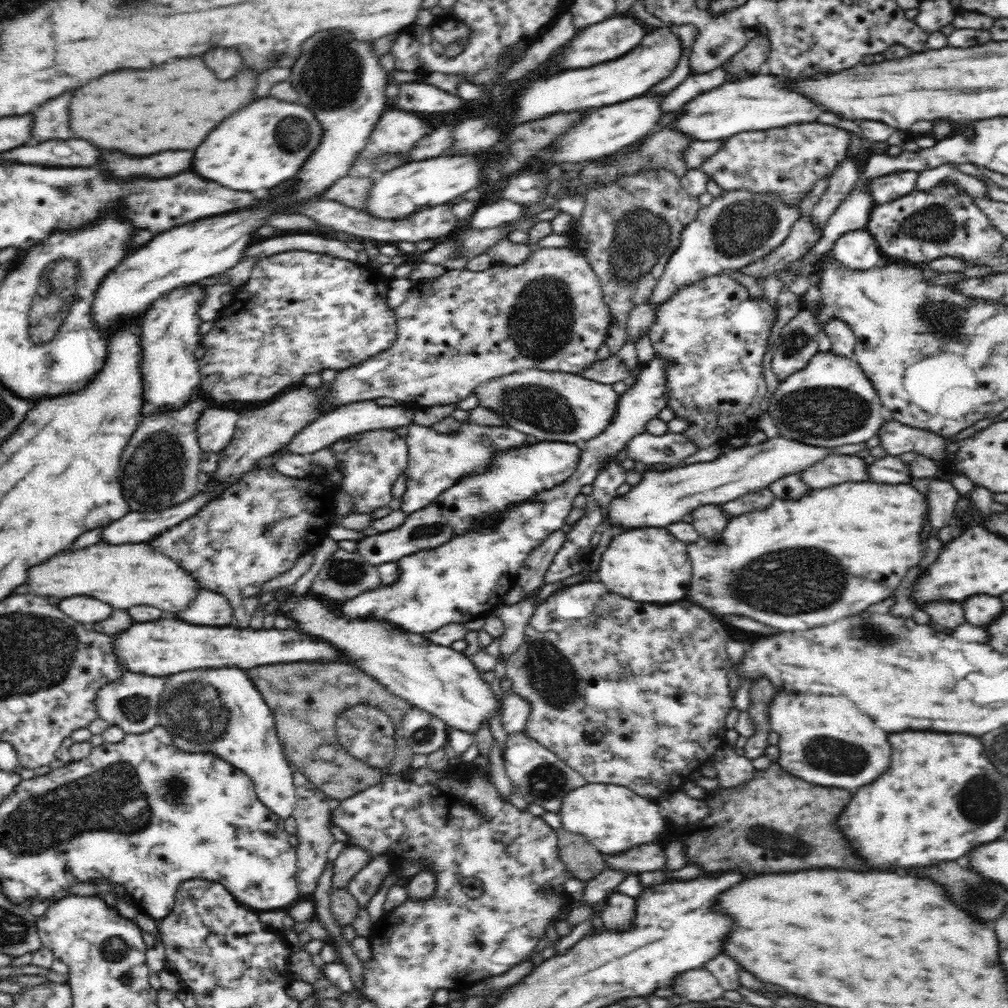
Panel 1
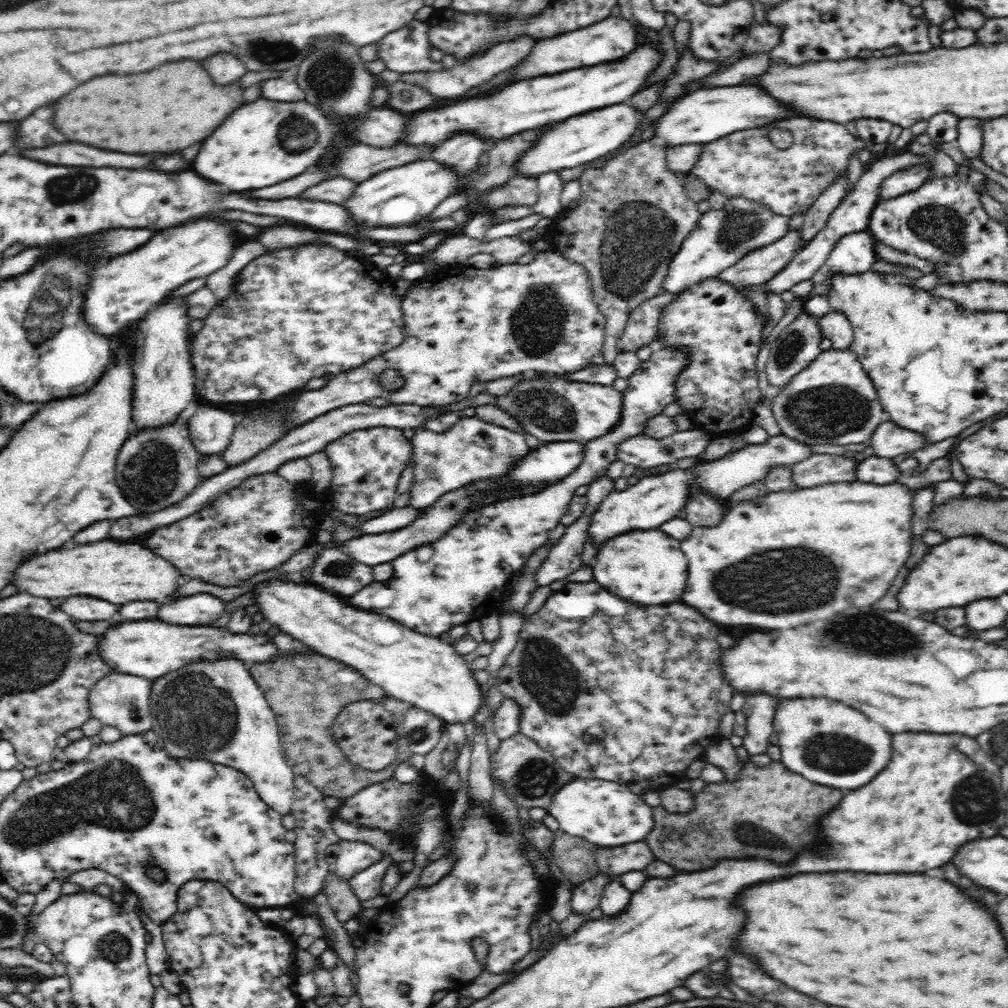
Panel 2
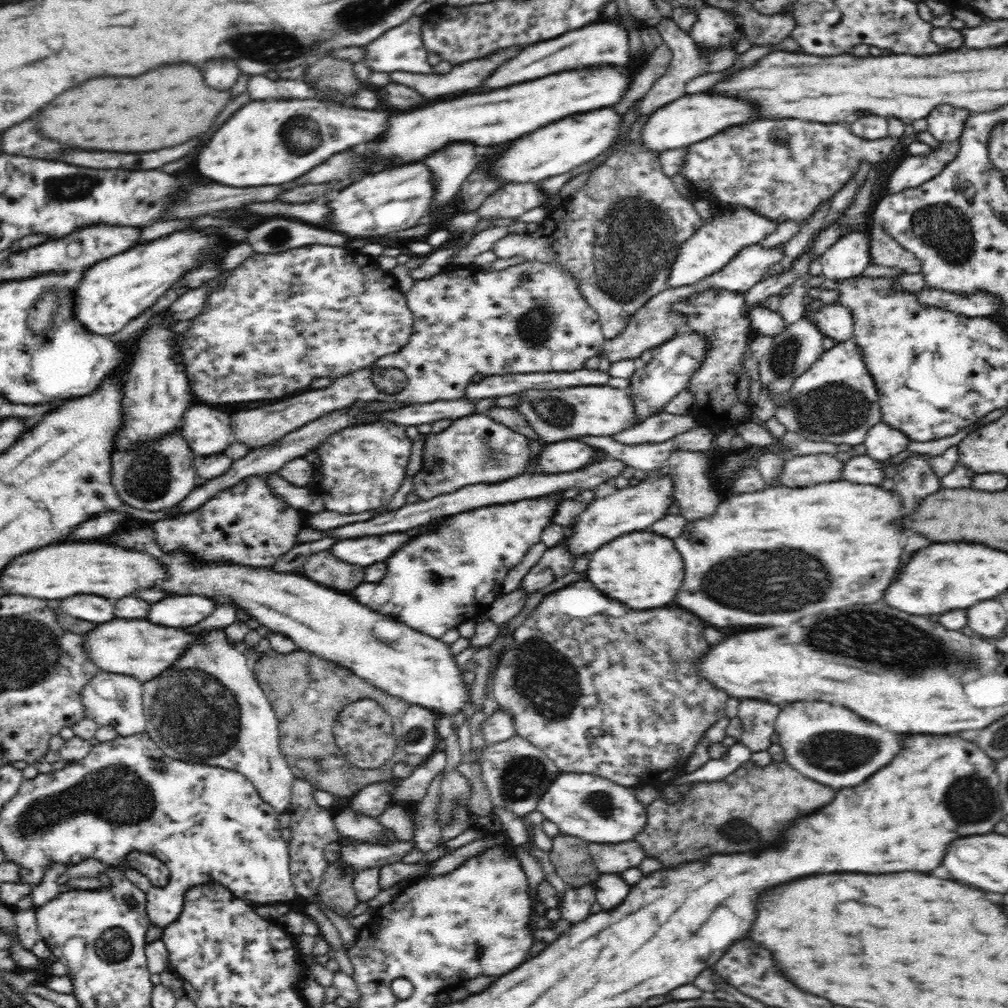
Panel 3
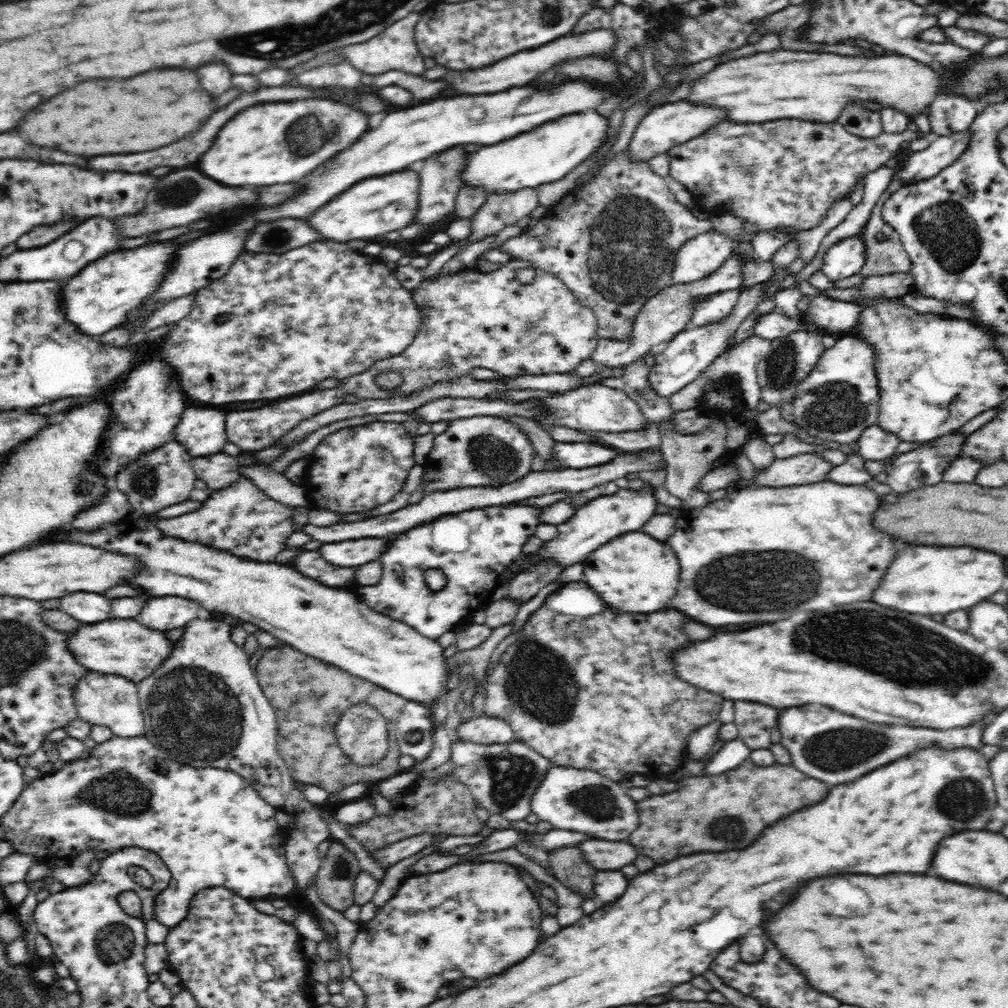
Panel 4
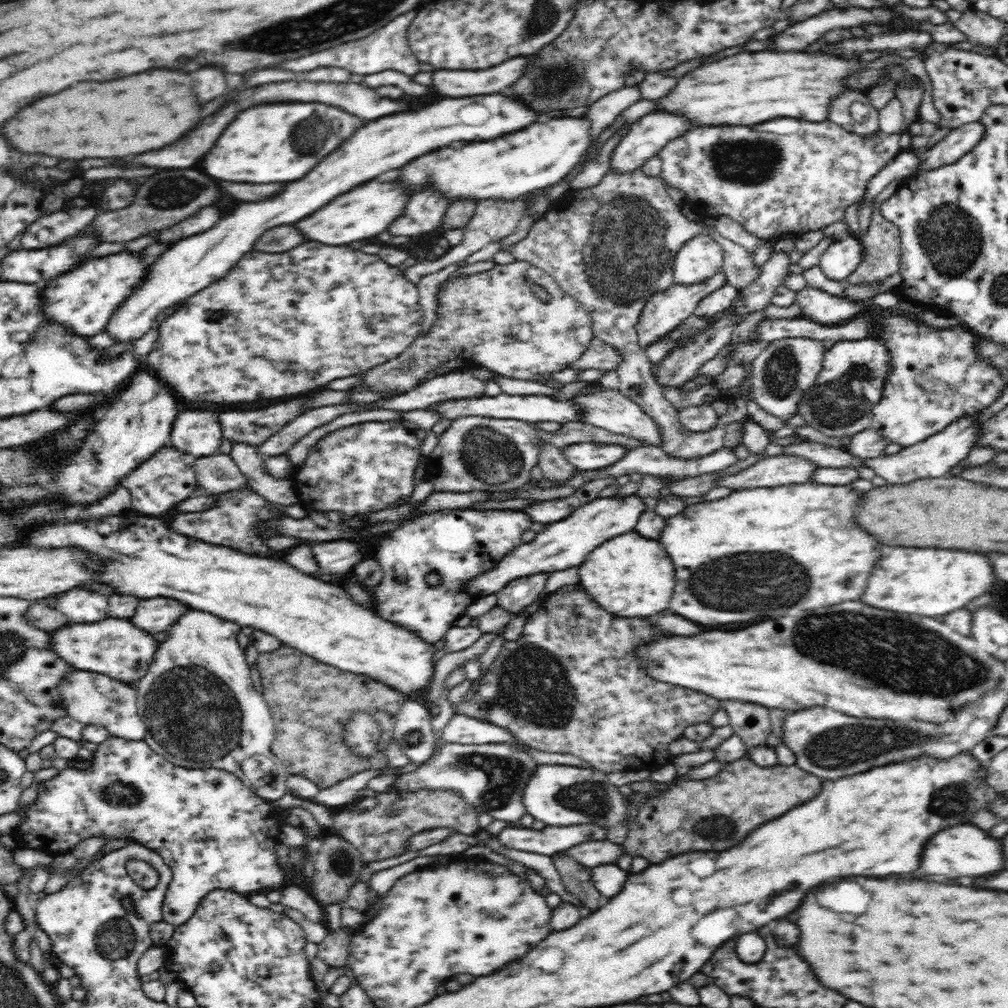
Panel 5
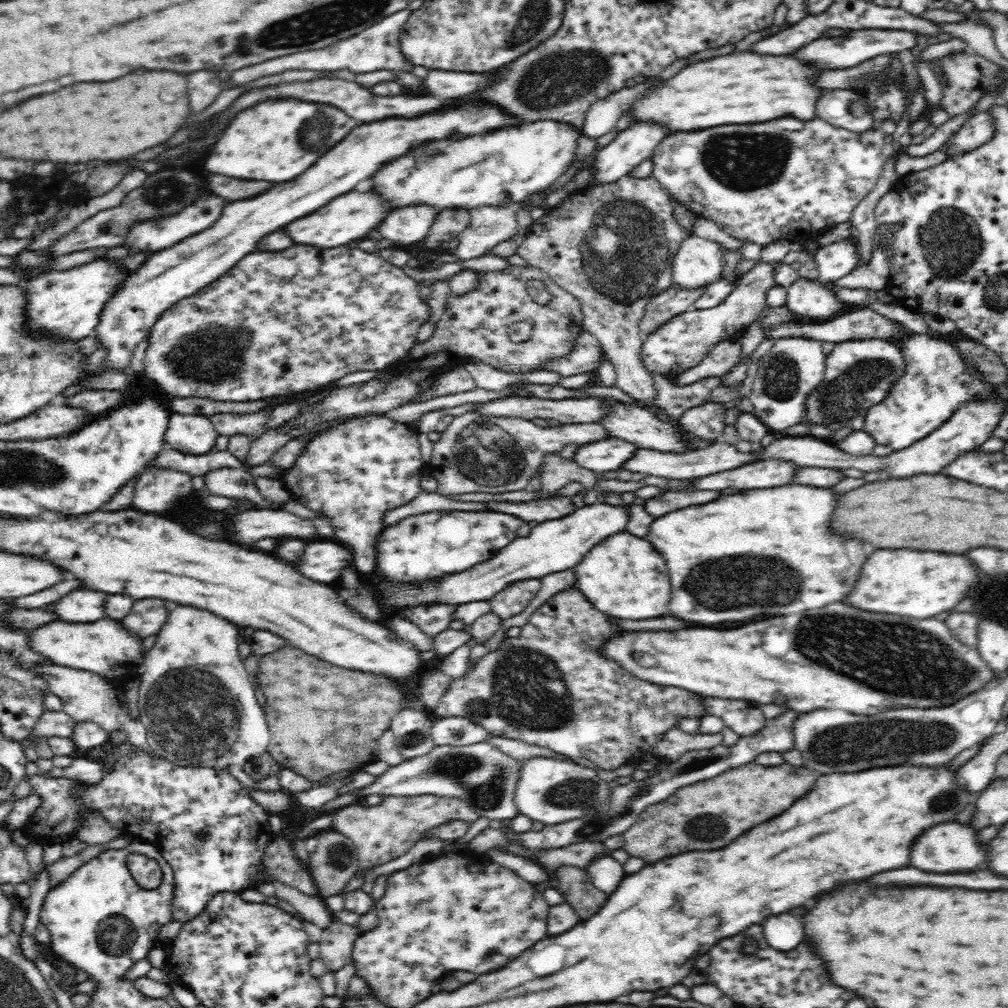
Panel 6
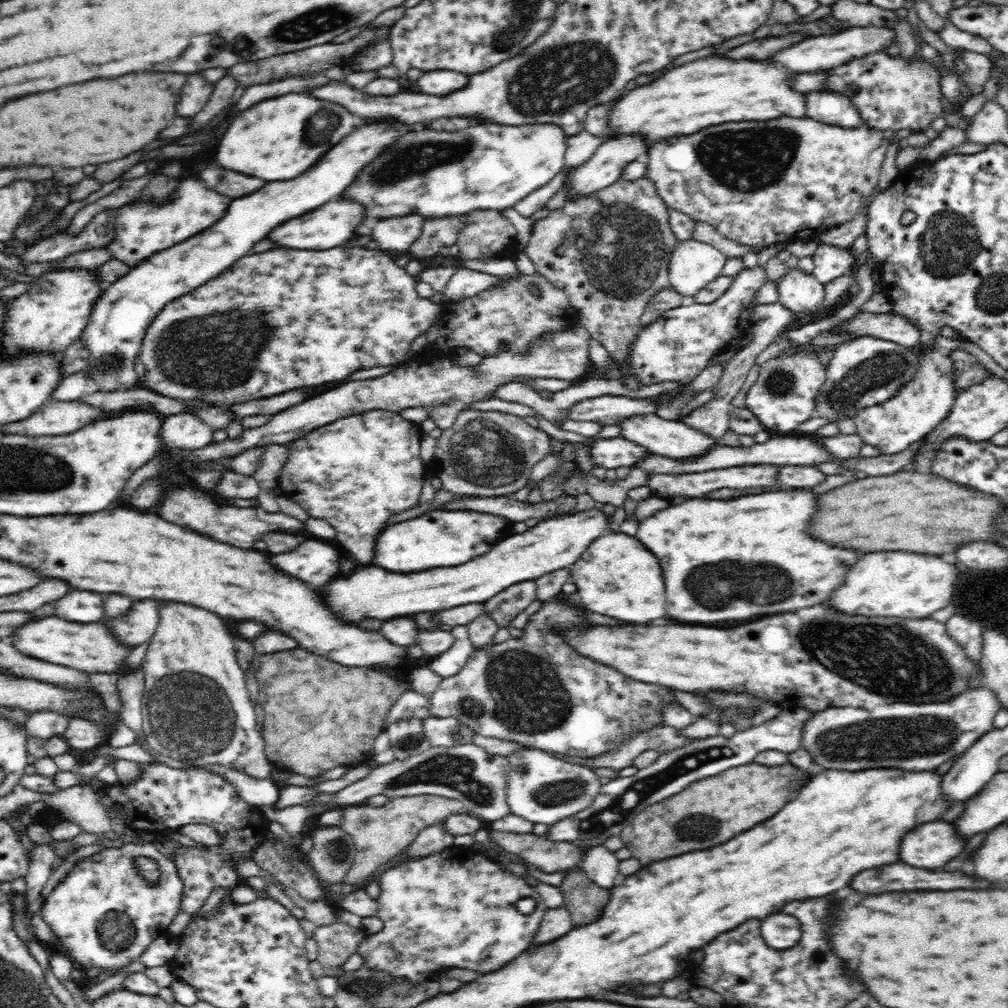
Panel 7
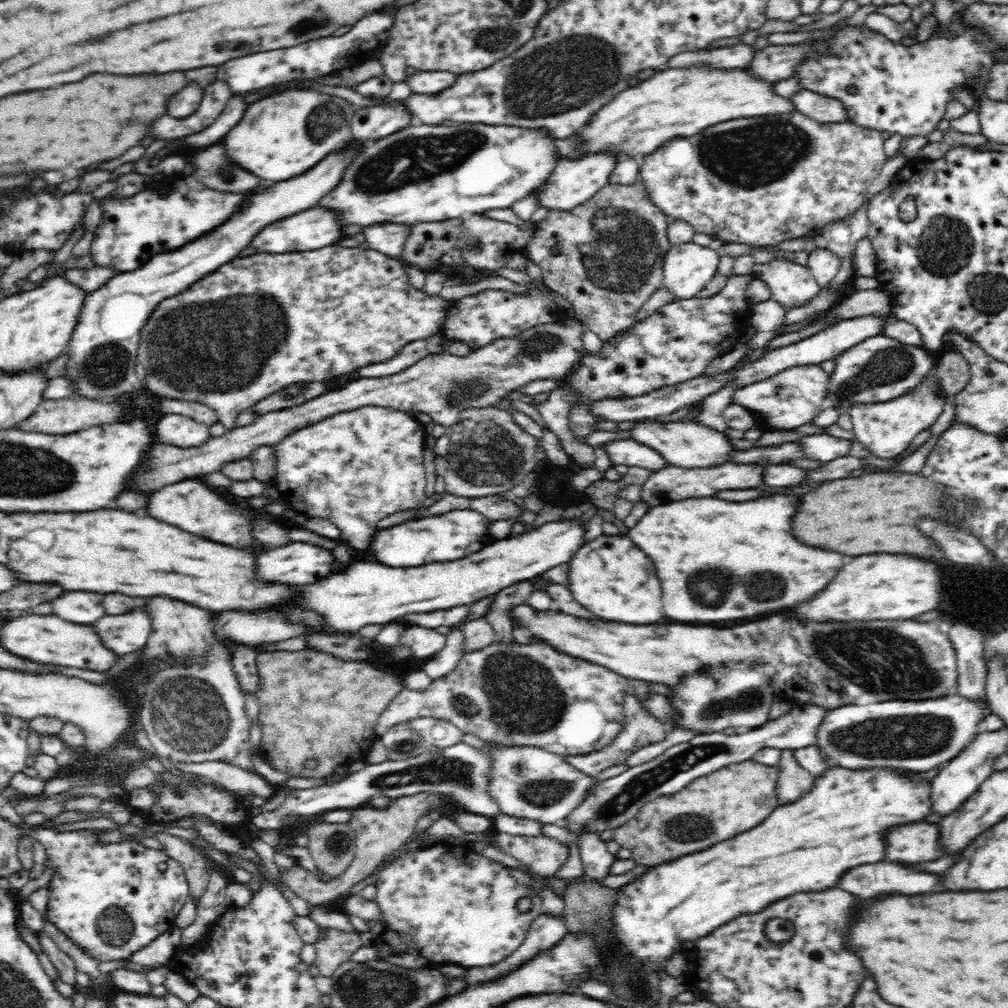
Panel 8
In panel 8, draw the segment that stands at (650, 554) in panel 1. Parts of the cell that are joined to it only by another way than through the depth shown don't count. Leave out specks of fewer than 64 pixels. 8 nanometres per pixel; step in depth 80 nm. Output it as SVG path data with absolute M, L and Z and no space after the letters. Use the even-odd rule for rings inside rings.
M603 534L584 543L569 562L569 570L572 596L592 614L626 624L654 624L664 618L656 568L628 536Z

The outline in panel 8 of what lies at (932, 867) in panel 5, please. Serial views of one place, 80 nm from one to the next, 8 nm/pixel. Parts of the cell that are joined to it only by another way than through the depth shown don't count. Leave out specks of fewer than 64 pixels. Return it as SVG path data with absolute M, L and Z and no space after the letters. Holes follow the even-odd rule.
M939 823L906 824L888 832L886 858L892 862L934 862L944 854Z

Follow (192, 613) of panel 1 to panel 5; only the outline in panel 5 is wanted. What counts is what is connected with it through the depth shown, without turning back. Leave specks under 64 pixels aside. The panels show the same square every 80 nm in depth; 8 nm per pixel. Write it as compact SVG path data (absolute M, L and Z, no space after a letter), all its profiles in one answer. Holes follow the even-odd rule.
M150 598L142 600L136 612L136 626L156 634L168 630L180 616L184 616L190 608L174 598Z

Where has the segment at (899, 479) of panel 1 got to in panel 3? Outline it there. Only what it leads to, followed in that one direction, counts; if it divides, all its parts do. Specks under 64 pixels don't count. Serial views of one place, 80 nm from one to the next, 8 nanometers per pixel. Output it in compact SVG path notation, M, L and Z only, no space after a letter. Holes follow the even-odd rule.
M859 455L845 462L841 475L848 482L880 486L886 479L885 468L882 461L868 455Z

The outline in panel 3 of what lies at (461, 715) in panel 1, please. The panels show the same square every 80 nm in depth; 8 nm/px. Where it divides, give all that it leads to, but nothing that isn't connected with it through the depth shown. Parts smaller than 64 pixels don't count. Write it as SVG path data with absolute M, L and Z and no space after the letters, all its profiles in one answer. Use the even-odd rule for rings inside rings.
M122 528L122 534L112 534L106 538L110 544L118 544L124 548L148 552L158 562L162 562L170 574L168 582L164 582L166 592L176 594L204 594L220 604L238 604L242 610L246 610L252 618L258 620L260 626L266 627L273 633L280 632L288 638L292 638L302 650L318 654L320 658L326 658L330 662L338 662L344 668L350 668L357 677L368 681L384 693L396 697L409 705L424 707L437 715L447 714L453 717L465 711L464 708L472 705L470 687L464 683L463 673L452 655L450 646L420 632L410 629L406 624L393 619L388 615L376 614L370 608L362 606L352 598L351 594L340 593L336 590L322 586L301 573L278 573L270 568L256 569L240 565L198 564L188 554L162 554L162 550L156 544L156 534L150 528Z

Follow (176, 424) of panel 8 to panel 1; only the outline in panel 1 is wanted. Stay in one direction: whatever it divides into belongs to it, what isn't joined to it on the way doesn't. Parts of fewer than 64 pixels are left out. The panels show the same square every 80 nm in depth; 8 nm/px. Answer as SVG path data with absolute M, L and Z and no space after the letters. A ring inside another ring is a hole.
M224 408L205 410L199 418L197 442L206 452L219 453L224 450L236 432L239 414Z

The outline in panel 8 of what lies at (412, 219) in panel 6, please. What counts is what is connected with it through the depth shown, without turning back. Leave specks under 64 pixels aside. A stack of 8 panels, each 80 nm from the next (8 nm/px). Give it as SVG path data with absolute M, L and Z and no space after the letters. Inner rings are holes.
M374 224L368 226L364 234L372 250L396 259L402 252L413 226L414 224Z

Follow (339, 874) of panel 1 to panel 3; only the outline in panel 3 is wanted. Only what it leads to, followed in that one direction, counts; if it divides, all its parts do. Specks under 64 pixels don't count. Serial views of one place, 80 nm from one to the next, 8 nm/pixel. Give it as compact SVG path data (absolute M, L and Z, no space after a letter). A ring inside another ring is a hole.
M394 841L391 845L371 845L362 842L340 842L340 861L358 872L372 866L386 866L400 862L406 852L414 849L414 843Z

